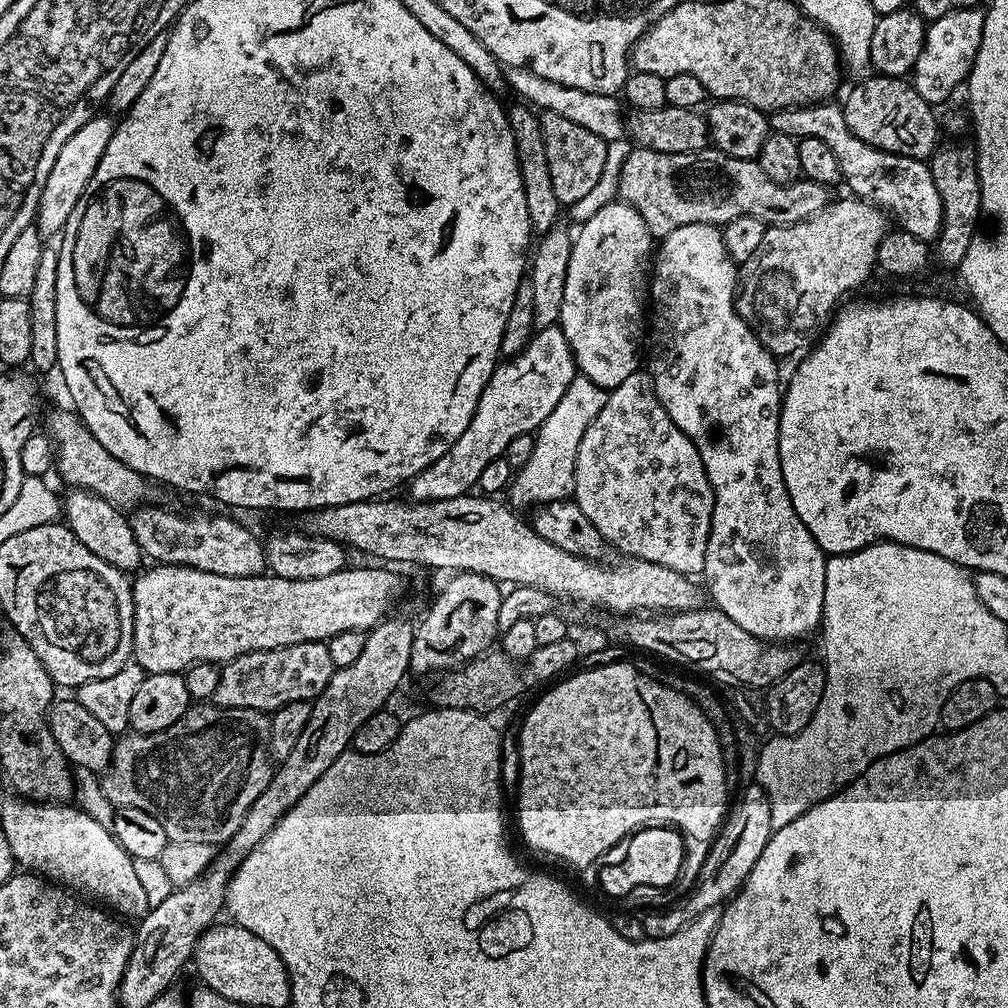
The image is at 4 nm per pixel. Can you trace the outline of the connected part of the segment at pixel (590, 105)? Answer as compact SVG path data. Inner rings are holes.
M505 65L504 80L507 87L511 88L529 105L541 111L561 114L564 118L583 126L592 134L602 137L609 144L615 144L626 134L626 120L623 111L620 112L619 99L613 95L590 94L589 91L578 90L576 87L562 86L560 83L550 82L534 74L528 68L510 67ZM617 100L618 102L617 102ZM540 107L540 108L539 108Z

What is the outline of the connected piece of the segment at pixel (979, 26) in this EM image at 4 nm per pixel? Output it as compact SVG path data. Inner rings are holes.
M980 6L959 8L942 14L942 18L931 21L925 27L922 54L918 54L918 62L912 67L910 83L926 103L939 106L943 100L951 98L952 91L959 84L961 87L967 81L972 73L974 58L982 46L985 13L985 9Z

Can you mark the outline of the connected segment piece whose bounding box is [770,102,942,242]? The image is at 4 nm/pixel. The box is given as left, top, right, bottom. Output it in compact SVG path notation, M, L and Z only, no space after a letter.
M812 102L798 108L782 108L771 113L772 132L781 132L797 138L822 138L830 150L834 150L834 158L838 158L838 166L843 183L853 197L865 200L875 208L881 208L885 214L890 214L901 229L914 238L925 242L935 241L942 226L942 198L938 198L938 186L934 186L931 167L923 160L906 158L898 154L890 154L878 150L874 146L864 144L846 126L844 110L839 103Z

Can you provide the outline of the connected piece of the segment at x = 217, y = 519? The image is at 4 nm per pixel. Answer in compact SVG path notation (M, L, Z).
M136 510L131 513L130 523L132 526L132 533L134 538L138 542L141 553L145 557L148 556L149 561L156 564L178 564L182 568L193 568L194 570L202 570L203 572L209 572L210 574L226 574L226 578L246 578L247 576L258 576L265 571L266 561L264 559L264 544L262 540L259 540L250 529L244 524L239 524L236 520L231 520L228 516L196 516L193 520L187 520L184 516L175 516L172 512L140 512L144 510Z

